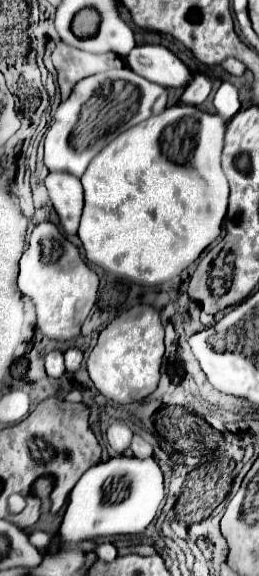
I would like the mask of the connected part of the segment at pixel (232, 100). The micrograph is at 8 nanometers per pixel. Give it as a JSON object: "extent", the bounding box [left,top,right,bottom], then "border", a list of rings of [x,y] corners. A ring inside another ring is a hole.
{"extent":[213,82,241,118],"border":[[[223,82],[215,94],[215,100],[213,100],[215,108],[217,108],[217,114],[223,116],[223,118],[233,118],[239,108],[241,108],[241,102],[239,102],[239,90],[237,86],[233,86],[231,82]]]}

